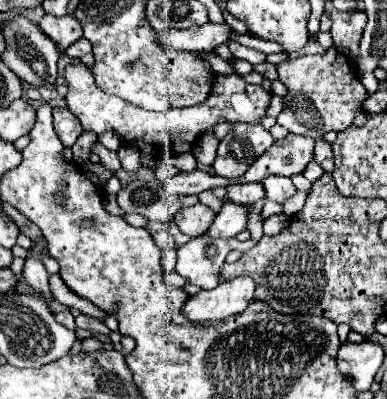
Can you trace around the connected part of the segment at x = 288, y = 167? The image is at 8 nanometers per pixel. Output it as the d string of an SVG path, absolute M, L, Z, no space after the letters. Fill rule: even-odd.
M288 135L286 139L274 141L274 145L256 159L256 163L246 171L240 183L262 181L268 175L292 177L306 169L314 159L314 139L304 135Z

